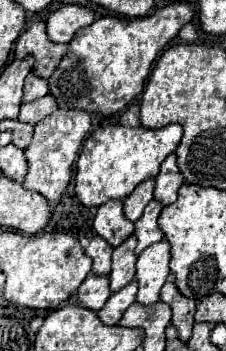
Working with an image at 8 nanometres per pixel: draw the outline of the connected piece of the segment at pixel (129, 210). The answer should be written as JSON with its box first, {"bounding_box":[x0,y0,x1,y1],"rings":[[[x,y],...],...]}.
{"bounding_box":[124,177,154,221],"rings":[[[154,177],[142,181],[140,185],[136,185],[136,189],[126,197],[124,201],[124,215],[130,221],[138,221],[146,209],[146,205],[152,201],[154,195]]]}

